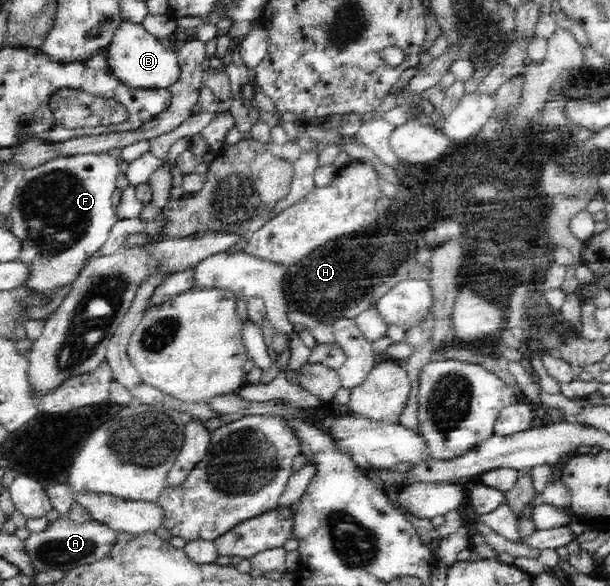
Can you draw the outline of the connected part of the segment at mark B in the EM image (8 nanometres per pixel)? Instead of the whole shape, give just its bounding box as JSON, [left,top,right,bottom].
[105,18,181,90]

